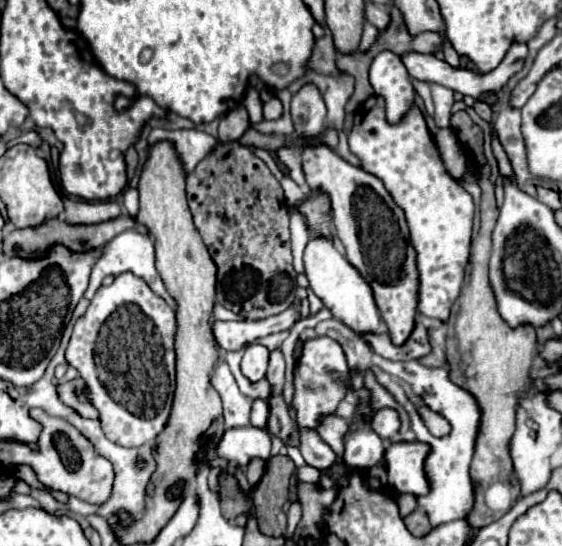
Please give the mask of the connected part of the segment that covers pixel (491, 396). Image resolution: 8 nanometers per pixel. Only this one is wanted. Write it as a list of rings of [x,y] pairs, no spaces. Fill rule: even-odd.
[[[479,145],[479,153],[469,157],[473,165],[479,171],[479,187],[483,191],[481,195],[481,229],[477,239],[473,241],[471,247],[471,279],[469,283],[461,289],[461,295],[457,297],[451,317],[447,321],[447,361],[451,367],[451,379],[473,393],[481,405],[481,431],[477,437],[477,447],[471,463],[471,479],[475,483],[475,509],[469,513],[469,523],[479,529],[485,527],[501,517],[499,511],[491,511],[483,497],[489,485],[503,481],[511,483],[513,475],[513,463],[509,457],[509,441],[515,429],[515,407],[519,399],[527,393],[527,383],[529,383],[529,367],[531,367],[531,357],[533,349],[537,347],[537,335],[533,325],[519,325],[519,327],[509,327],[495,303],[493,289],[489,285],[487,277],[487,263],[491,255],[491,233],[495,227],[495,221],[499,217],[499,209],[495,203],[495,187],[489,181],[491,177],[491,167],[483,155],[483,149]]]

